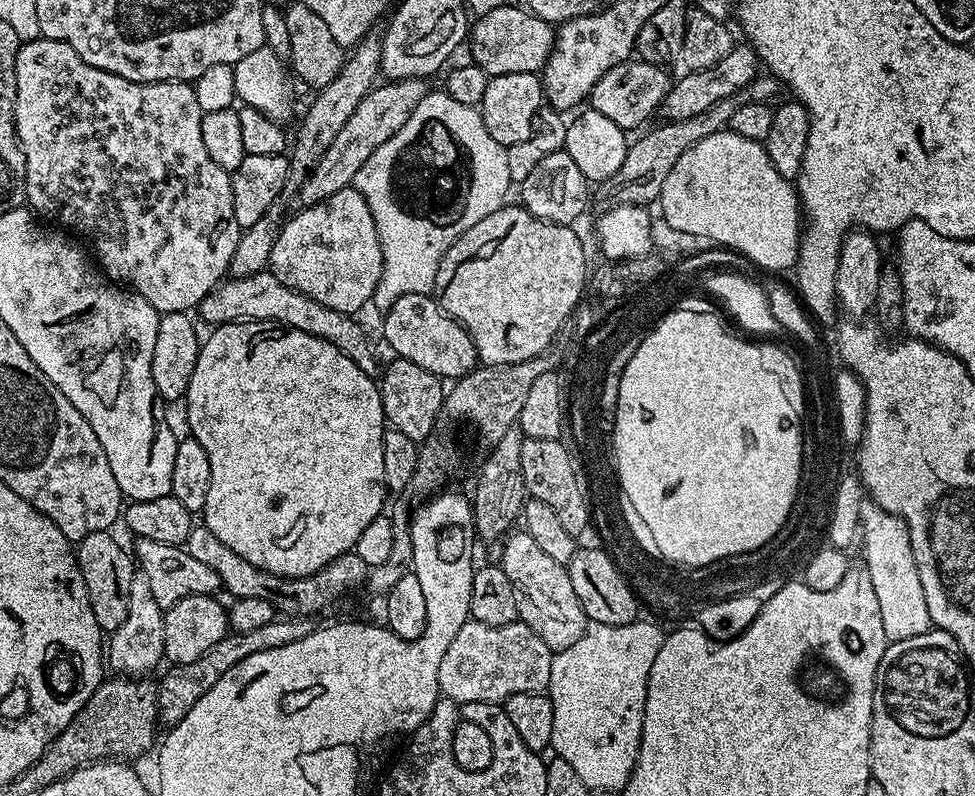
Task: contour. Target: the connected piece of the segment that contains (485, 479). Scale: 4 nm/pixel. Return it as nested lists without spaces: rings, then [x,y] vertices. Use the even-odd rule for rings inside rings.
[[[519,427],[506,430],[506,434],[502,434],[502,438],[498,438],[498,442],[493,444],[485,455],[489,456],[480,468],[480,477],[476,480],[476,493],[471,493],[470,496],[475,535],[481,541],[499,541],[513,527],[511,524],[521,519],[526,499],[522,478],[522,442],[525,438]]]

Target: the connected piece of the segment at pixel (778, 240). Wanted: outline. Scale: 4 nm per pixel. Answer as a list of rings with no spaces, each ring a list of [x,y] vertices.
[[[731,130],[702,138],[702,142],[690,146],[690,150],[686,150],[686,154],[674,162],[674,170],[666,174],[658,207],[659,215],[670,222],[674,230],[686,230],[686,234],[704,236],[713,245],[725,244],[726,247],[741,252],[746,259],[753,260],[760,268],[780,272],[783,268],[791,269],[796,263],[802,235],[800,197],[793,181],[782,178],[782,174],[774,170],[774,162],[770,162],[763,143],[759,140],[742,138],[742,134],[734,134]]]

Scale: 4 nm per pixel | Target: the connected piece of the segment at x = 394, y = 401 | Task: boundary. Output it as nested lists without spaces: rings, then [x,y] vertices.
[[[392,358],[388,365],[383,365],[382,375],[378,380],[382,410],[388,428],[406,434],[406,438],[423,442],[437,431],[438,421],[444,410],[446,384],[441,377],[430,374],[430,370],[422,370],[415,362]]]

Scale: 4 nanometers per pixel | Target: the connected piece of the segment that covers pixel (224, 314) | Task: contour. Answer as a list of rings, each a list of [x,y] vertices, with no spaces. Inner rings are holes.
[[[270,270],[255,272],[252,276],[225,279],[217,284],[210,294],[206,294],[206,298],[202,298],[202,302],[198,306],[199,312],[201,316],[199,319],[201,321],[204,319],[208,326],[244,324],[247,320],[263,320],[270,324],[280,324],[284,328],[293,328],[302,330],[306,334],[314,334],[326,342],[338,346],[338,350],[342,350],[342,354],[346,354],[346,358],[350,358],[350,362],[354,362],[354,366],[358,366],[368,376],[375,377],[377,375],[378,364],[376,368],[376,356],[372,353],[372,344],[368,341],[363,326],[356,321],[355,315],[330,310],[330,306],[322,306],[322,302],[314,302],[314,298],[306,298],[306,294],[298,294],[298,290],[290,290],[290,286],[282,286],[282,282],[278,282],[278,278],[274,278],[274,274]]]

